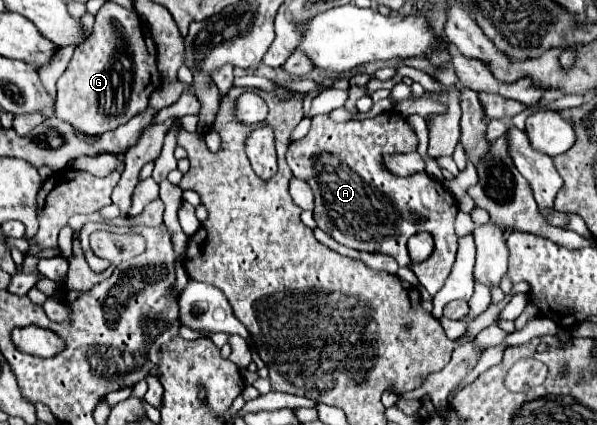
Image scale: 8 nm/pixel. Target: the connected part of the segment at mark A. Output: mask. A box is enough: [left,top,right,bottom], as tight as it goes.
[287,111,457,295]

